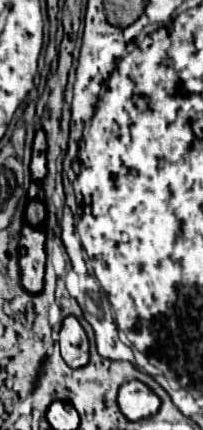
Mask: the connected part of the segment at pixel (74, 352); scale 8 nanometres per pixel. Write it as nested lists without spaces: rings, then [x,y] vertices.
[[[65,317],[59,331],[61,357],[73,369],[87,365],[89,361],[89,339],[75,317]]]

